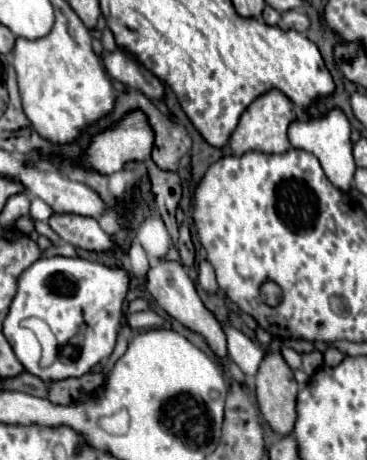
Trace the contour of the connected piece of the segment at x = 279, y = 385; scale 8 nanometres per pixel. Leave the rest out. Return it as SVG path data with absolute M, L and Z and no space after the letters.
M273 340L255 378L255 392L257 392L257 404L259 410L263 414L263 418L267 420L267 424L271 426L273 432L285 436L289 432L293 432L295 426L295 398L297 398L297 382L293 378L293 370L285 364L285 360L279 354L279 340Z

